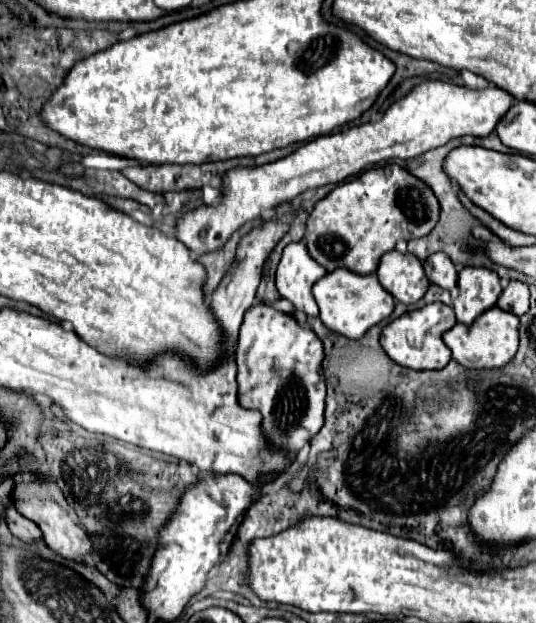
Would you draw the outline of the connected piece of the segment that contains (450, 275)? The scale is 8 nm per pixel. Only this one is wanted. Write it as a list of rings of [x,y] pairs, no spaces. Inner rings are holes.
[[[434,253],[432,257],[428,257],[428,261],[424,261],[424,273],[430,283],[434,283],[442,289],[450,291],[456,287],[458,273],[454,269],[454,263],[444,253]]]

